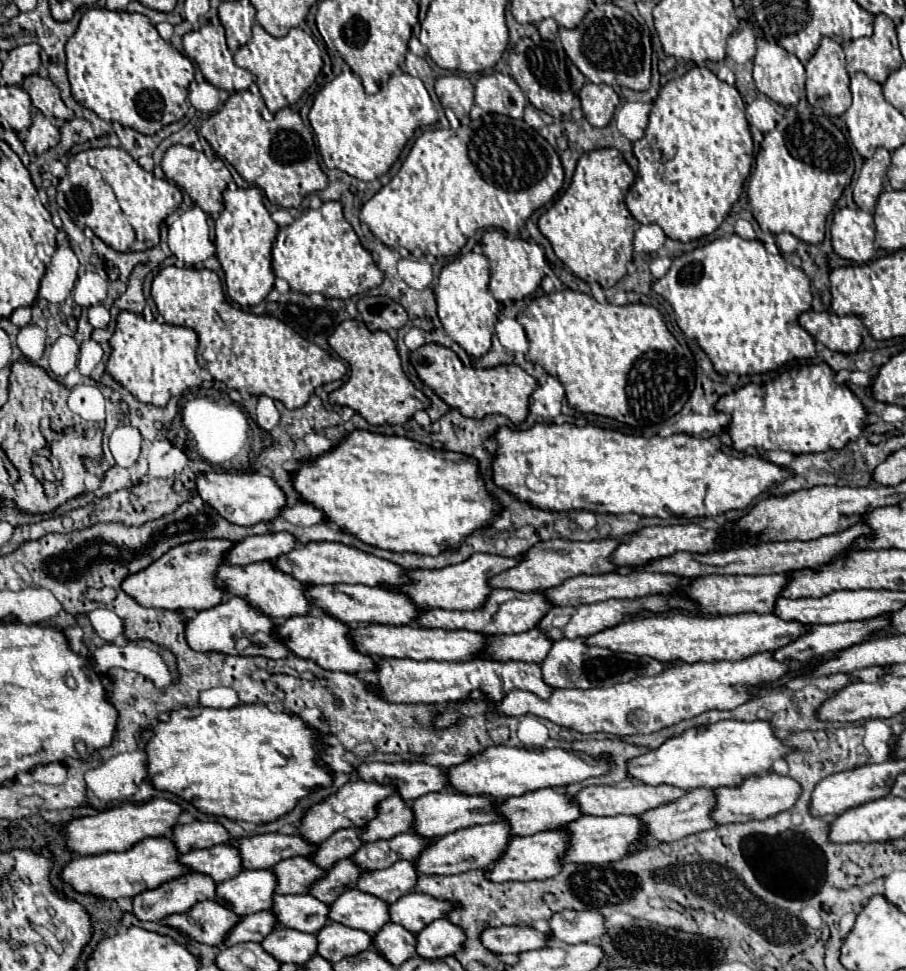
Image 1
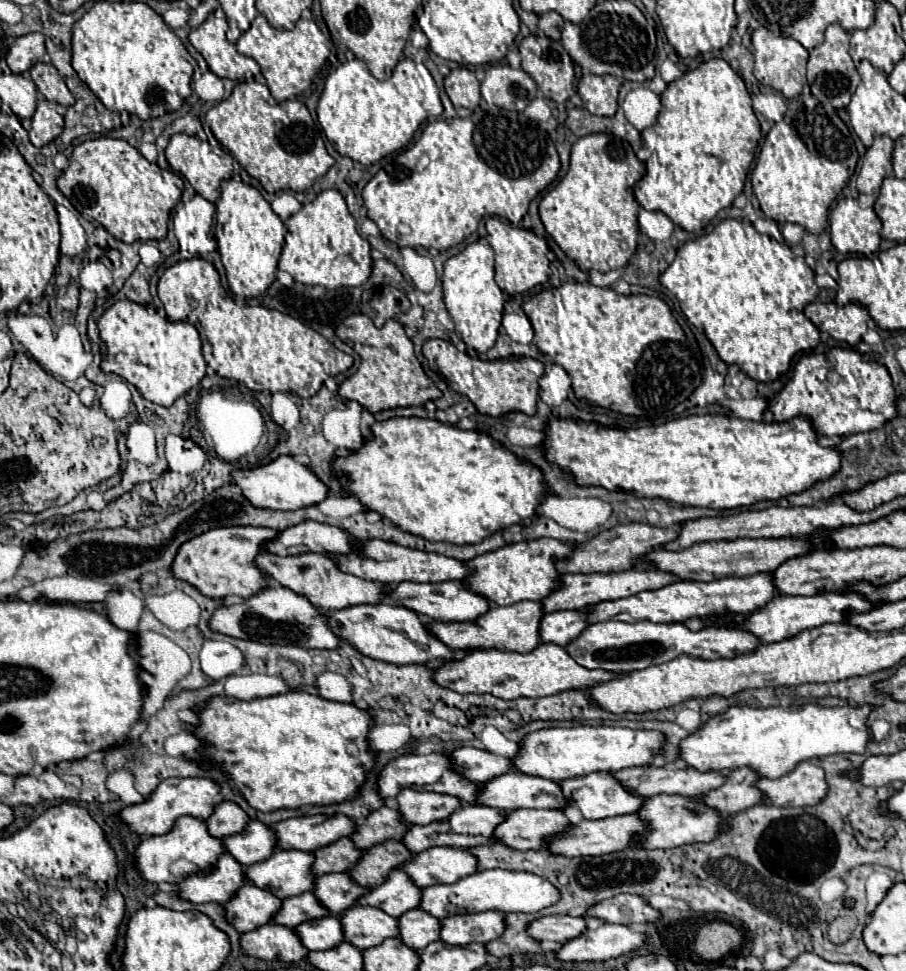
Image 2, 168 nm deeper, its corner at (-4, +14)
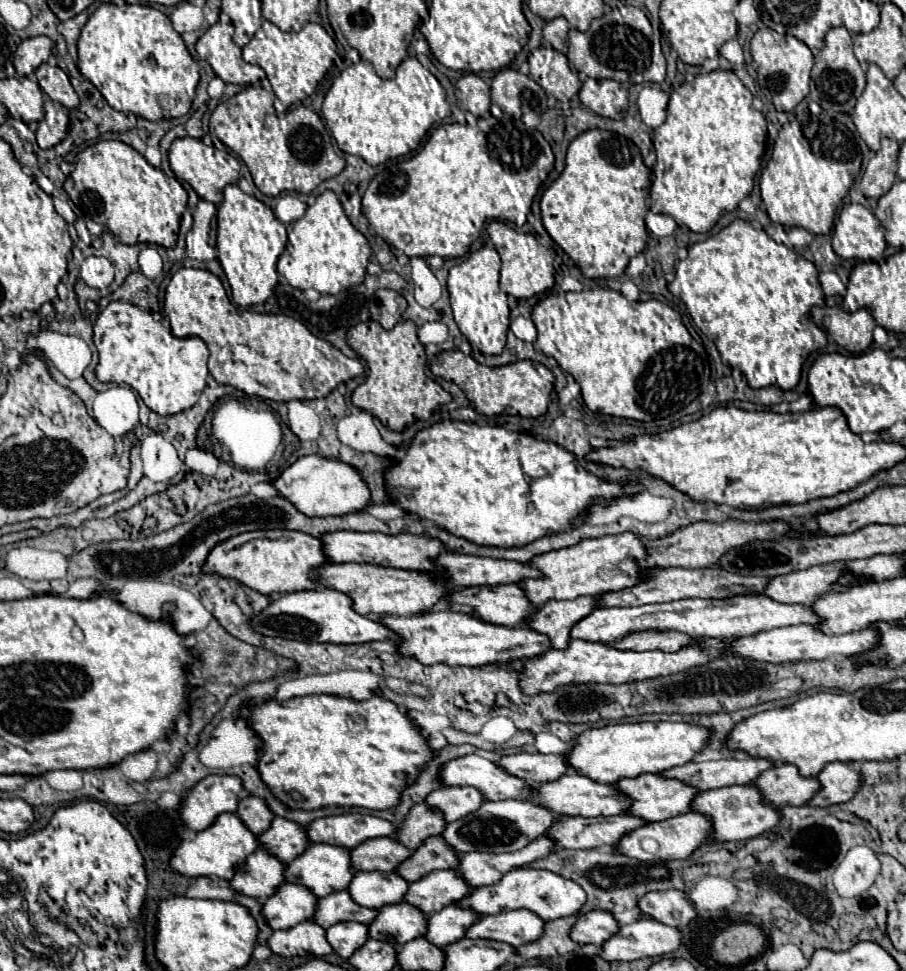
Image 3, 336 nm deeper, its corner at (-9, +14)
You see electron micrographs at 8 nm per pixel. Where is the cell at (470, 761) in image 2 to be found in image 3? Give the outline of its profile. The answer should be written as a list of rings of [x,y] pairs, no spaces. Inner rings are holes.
[[[507,754],[501,756],[495,764],[499,768],[507,768],[511,776],[519,776],[521,780],[527,780],[529,784],[543,784],[557,780],[561,774],[569,770],[565,756],[557,754]]]

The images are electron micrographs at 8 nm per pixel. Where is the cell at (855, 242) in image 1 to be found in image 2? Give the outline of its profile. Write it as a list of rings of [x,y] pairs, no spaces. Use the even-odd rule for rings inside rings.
[[[840,198],[830,212],[830,240],[840,254],[873,256],[880,246],[880,228],[874,208],[860,208],[852,198]]]

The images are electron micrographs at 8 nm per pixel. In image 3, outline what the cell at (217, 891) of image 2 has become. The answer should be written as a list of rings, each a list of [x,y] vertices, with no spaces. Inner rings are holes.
[[[259,848],[259,852],[247,856],[247,864],[235,872],[229,886],[243,896],[265,900],[277,890],[279,884],[285,882],[283,868],[285,864],[281,860]]]

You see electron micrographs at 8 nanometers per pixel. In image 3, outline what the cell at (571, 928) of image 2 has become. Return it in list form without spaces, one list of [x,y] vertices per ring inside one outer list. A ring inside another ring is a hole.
[[[587,912],[571,926],[571,940],[577,944],[603,944],[619,930],[615,918],[609,912]]]

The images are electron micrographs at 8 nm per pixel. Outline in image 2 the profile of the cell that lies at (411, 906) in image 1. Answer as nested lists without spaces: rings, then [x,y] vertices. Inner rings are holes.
[[[482,870],[474,876],[466,876],[466,880],[458,880],[458,884],[438,884],[438,888],[422,890],[422,906],[420,910],[430,912],[436,918],[456,916],[456,914],[474,914],[486,910],[508,912],[526,912],[534,914],[546,906],[556,904],[562,898],[560,890],[550,884],[546,878],[540,878],[532,872],[516,872],[516,870]]]

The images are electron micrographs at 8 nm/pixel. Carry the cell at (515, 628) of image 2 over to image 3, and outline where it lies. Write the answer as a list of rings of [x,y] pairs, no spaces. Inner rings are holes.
[[[581,596],[575,600],[549,600],[539,606],[539,612],[527,620],[535,632],[543,632],[551,640],[551,648],[563,650],[569,644],[569,630],[581,618],[585,618],[595,604],[597,598]]]

